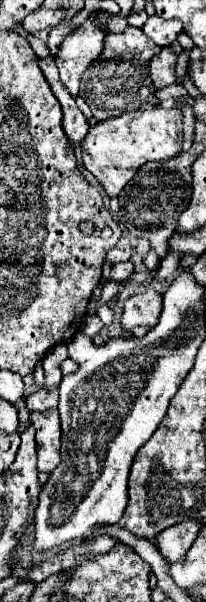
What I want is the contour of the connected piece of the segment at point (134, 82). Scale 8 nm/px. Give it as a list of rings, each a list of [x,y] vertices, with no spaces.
[[[128,26],[122,34],[106,36],[106,46],[82,76],[80,90],[80,96],[86,100],[96,120],[108,120],[118,114],[132,112],[146,102],[156,102],[154,86],[148,76],[148,64],[158,52],[160,48],[154,46],[154,42],[150,42],[150,38],[146,38],[146,34],[134,26]]]

